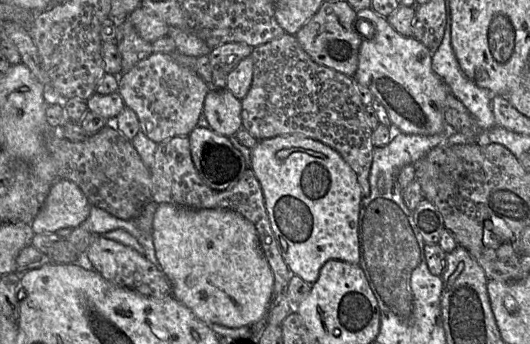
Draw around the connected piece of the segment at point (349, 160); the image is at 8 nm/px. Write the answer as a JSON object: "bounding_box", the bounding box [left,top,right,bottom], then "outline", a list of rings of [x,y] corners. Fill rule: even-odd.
{"bounding_box":[241,33,374,198],"outline":[[[287,33],[253,48],[250,57],[253,60],[253,77],[250,90],[241,102],[242,129],[258,141],[276,136],[300,135],[329,146],[355,173],[362,198],[368,196],[369,173],[374,149],[371,141],[373,130],[367,123],[365,106],[357,94],[353,78],[313,62],[303,51],[295,36]]]}

